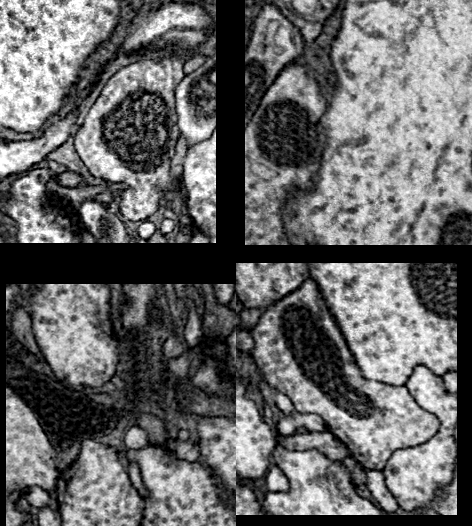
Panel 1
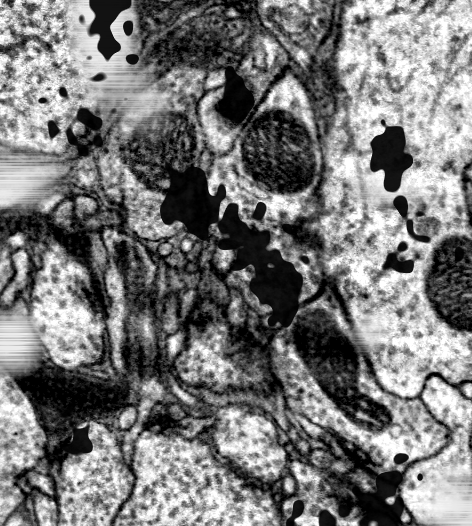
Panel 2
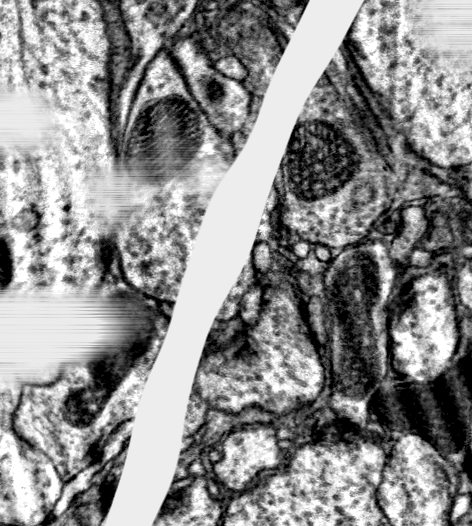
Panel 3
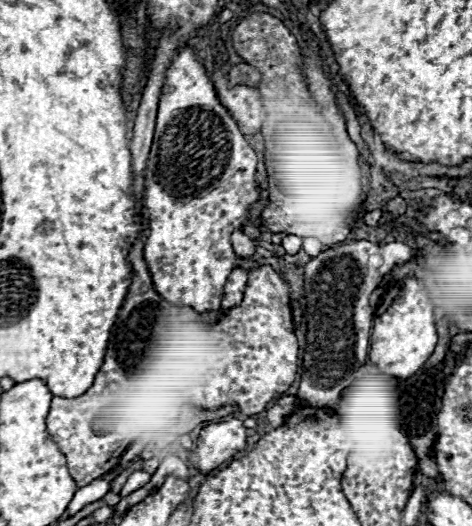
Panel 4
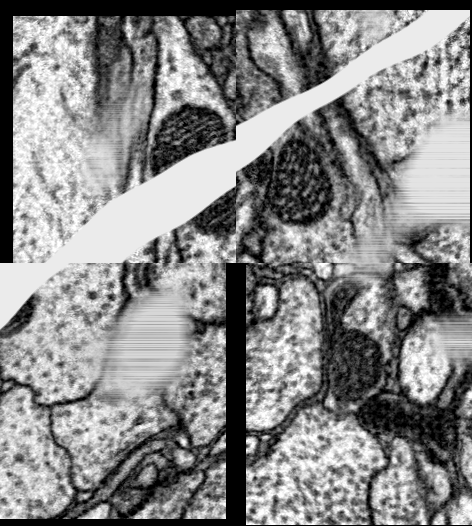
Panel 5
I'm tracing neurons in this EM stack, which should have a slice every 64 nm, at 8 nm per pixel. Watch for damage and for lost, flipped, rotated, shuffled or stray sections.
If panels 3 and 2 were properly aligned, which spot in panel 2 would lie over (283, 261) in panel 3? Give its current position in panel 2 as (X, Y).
(202, 255)

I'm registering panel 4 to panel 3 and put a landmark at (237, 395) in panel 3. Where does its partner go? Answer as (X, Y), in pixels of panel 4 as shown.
(214, 386)

